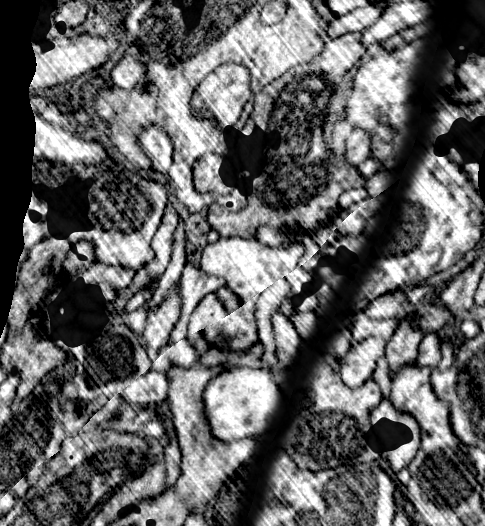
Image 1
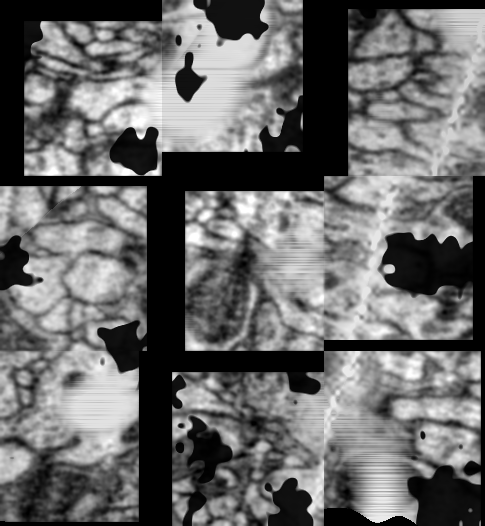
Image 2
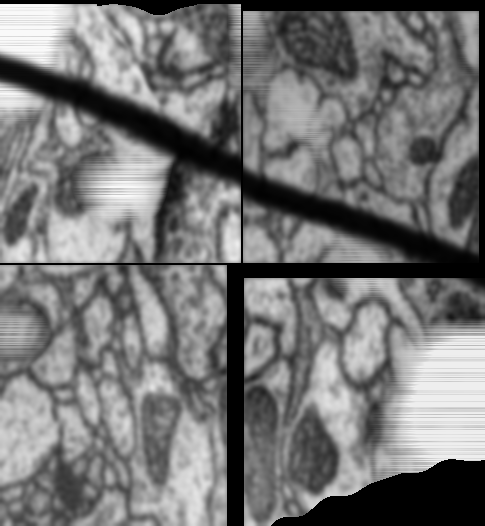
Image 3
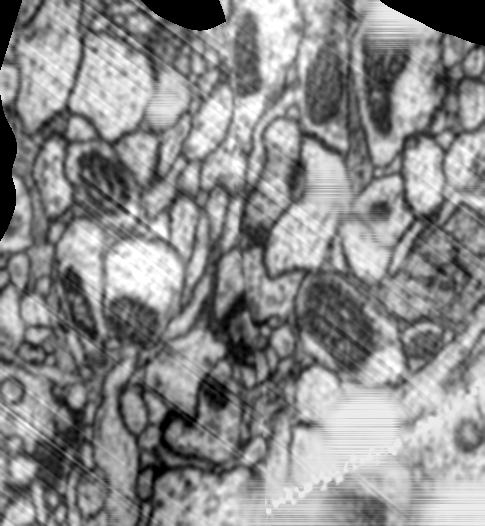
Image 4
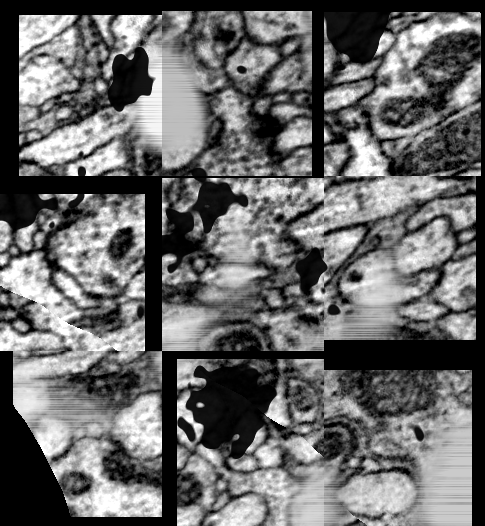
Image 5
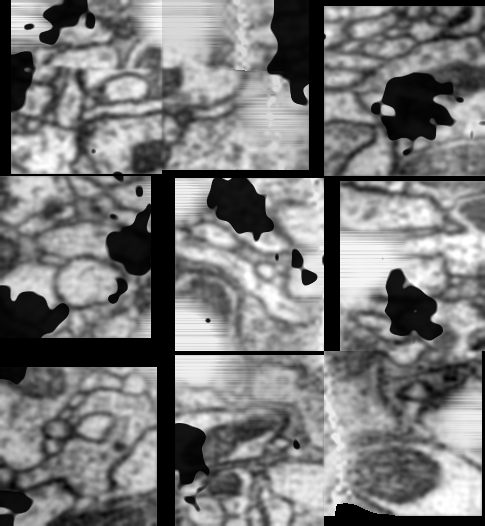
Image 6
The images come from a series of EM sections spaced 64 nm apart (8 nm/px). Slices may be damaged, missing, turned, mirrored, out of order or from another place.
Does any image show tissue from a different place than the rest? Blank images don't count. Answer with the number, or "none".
1

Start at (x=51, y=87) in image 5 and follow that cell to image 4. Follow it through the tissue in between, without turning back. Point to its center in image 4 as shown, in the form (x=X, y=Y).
(x=12, y=391)

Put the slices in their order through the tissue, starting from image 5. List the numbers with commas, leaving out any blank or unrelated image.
5, 6, 2, 3, 4

